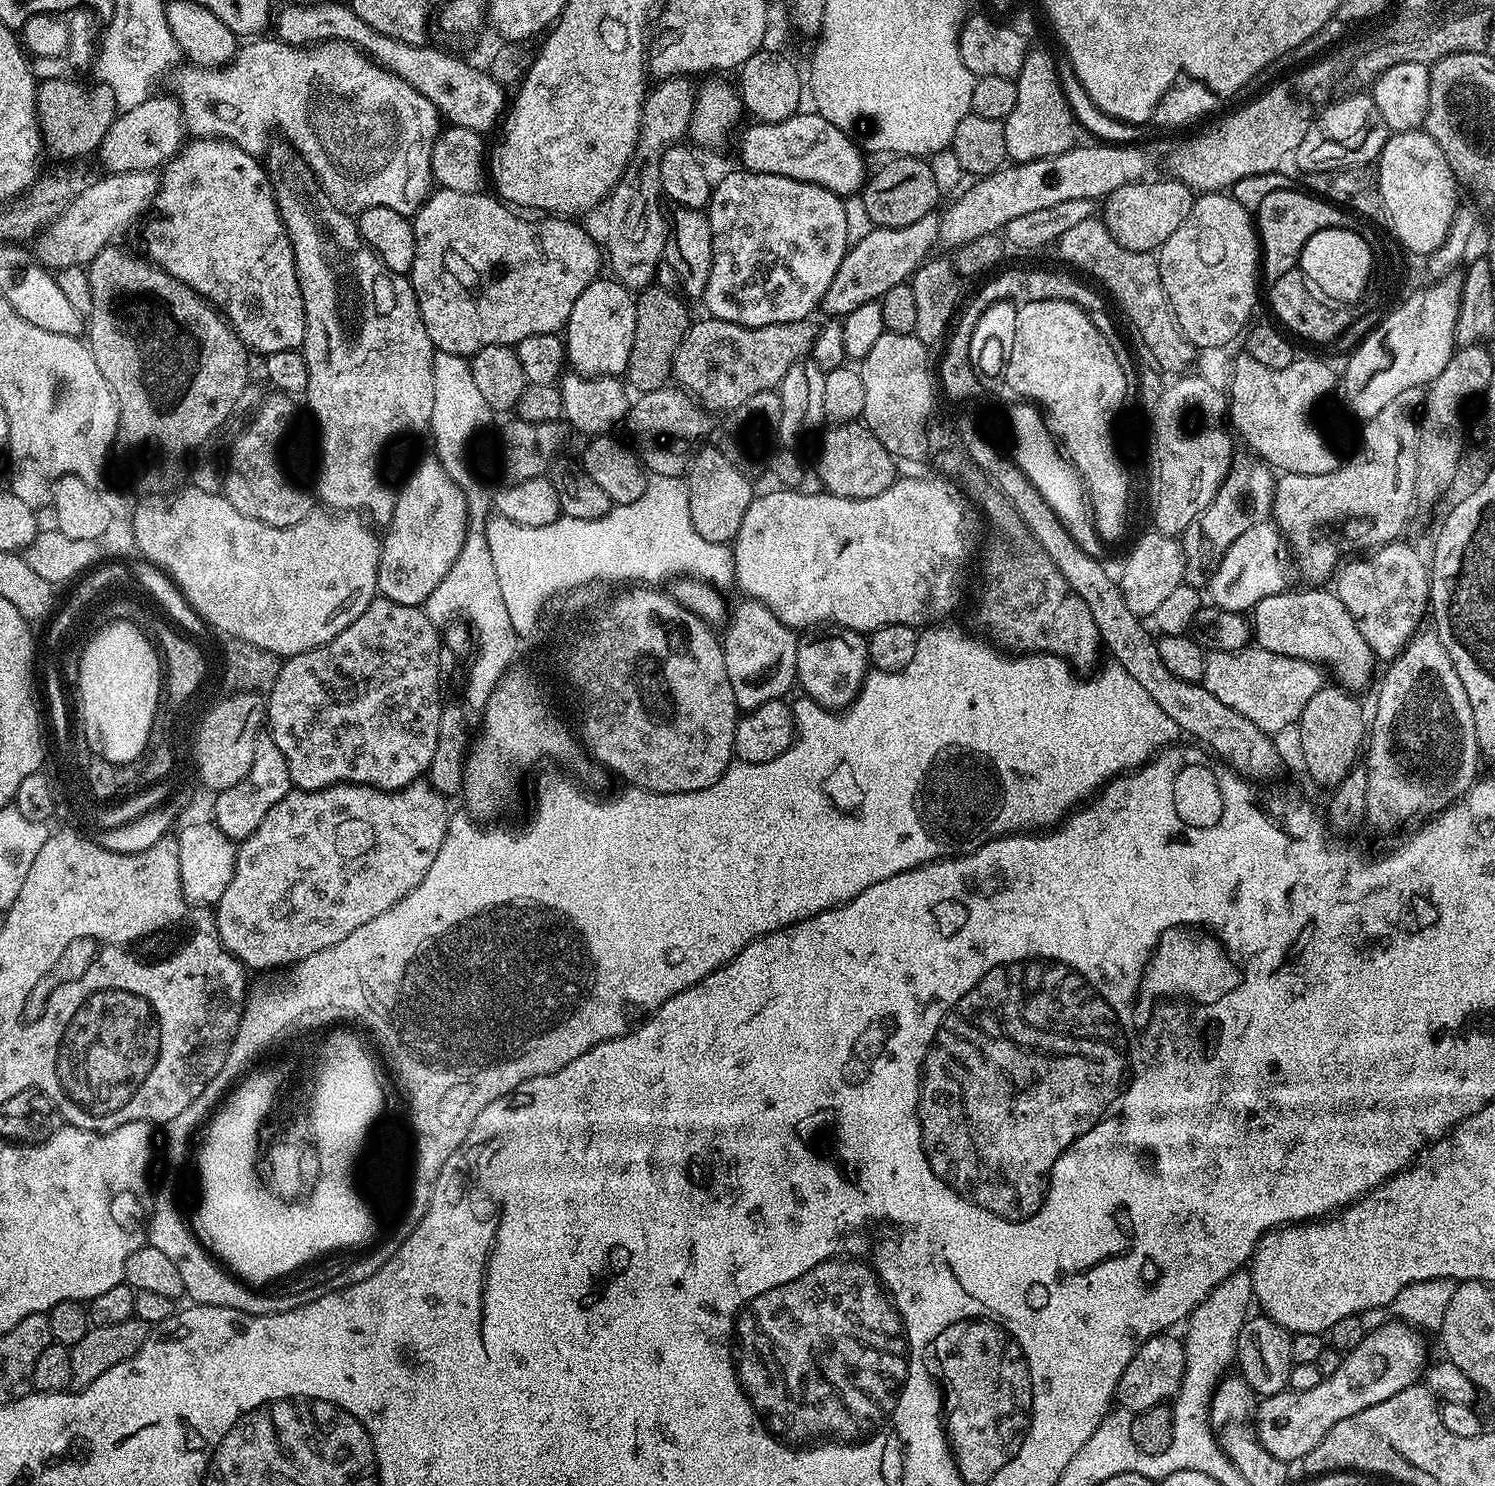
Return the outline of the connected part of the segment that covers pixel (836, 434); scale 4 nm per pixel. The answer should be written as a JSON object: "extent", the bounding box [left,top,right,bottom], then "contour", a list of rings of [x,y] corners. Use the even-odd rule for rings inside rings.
{"extent":[814,424,898,498],"contour":[[[838,424],[829,429],[820,444],[820,457],[814,464],[814,471],[822,478],[825,492],[842,498],[874,498],[898,479],[897,461],[865,424]]]}

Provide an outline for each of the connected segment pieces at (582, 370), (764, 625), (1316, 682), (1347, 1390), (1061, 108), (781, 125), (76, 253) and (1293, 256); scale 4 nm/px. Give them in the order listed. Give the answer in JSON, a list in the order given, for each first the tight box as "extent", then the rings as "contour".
[{"extent":[566,278,636,377],"contour":[[[597,278],[593,280],[582,294],[578,294],[578,302],[574,302],[574,310],[570,310],[570,318],[566,325],[566,360],[575,371],[582,376],[615,376],[623,377],[628,371],[630,350],[634,346],[634,330],[636,329],[636,302],[633,293],[615,278]]]},{"extent":[722,598,798,710],"contour":[[[744,598],[741,601],[733,612],[731,609],[727,617],[728,629],[722,632],[722,643],[726,658],[726,675],[730,677],[736,707],[740,710],[751,710],[762,706],[762,702],[787,697],[786,694],[791,690],[792,684],[794,688],[797,683],[798,636],[762,602],[751,598]]]},{"extent":[1202,646,1326,734],"contour":[[[1247,646],[1238,652],[1208,652],[1208,661],[1202,681],[1204,688],[1218,698],[1218,702],[1230,706],[1230,710],[1238,710],[1238,714],[1246,714],[1263,732],[1277,734],[1299,721],[1302,710],[1306,710],[1306,702],[1314,698],[1314,694],[1325,687],[1326,680],[1321,665],[1312,664],[1309,660],[1290,658],[1282,654],[1274,654],[1259,646]]]},{"extent":[1254,1322,1430,1462],"contour":[[[1385,1322],[1378,1328],[1365,1331],[1358,1347],[1341,1359],[1334,1374],[1321,1378],[1318,1386],[1313,1386],[1311,1390],[1301,1392],[1285,1390],[1273,1396],[1263,1397],[1259,1401],[1254,1421],[1256,1437],[1262,1442],[1262,1446],[1266,1446],[1266,1450],[1270,1450],[1270,1454],[1274,1454],[1274,1458],[1285,1462],[1303,1461],[1304,1456],[1310,1454],[1310,1450],[1314,1450],[1314,1446],[1318,1446],[1322,1438],[1326,1438],[1330,1426],[1338,1426],[1342,1418],[1350,1418],[1350,1414],[1358,1414],[1358,1410],[1366,1410],[1366,1406],[1378,1406],[1378,1402],[1394,1398],[1398,1390],[1406,1390],[1423,1377],[1430,1357],[1424,1349],[1424,1340],[1420,1336],[1423,1335],[1411,1324],[1403,1322]]]},{"extent":[1004,46,1078,164],"contour":[[[1040,46],[1033,47],[1022,62],[1022,70],[1015,78],[1018,102],[1014,102],[1014,110],[1010,110],[1007,120],[1004,121],[1008,160],[1017,164],[1047,156],[1057,156],[1070,150],[1077,143],[1078,125],[1070,106],[1067,104],[1066,94],[1063,93],[1063,88],[1060,85],[1057,61],[1052,61],[1051,54],[1043,52],[1038,47]]]},{"extent":[740,110,870,198],"contour":[[[801,110],[795,116],[773,124],[749,123],[749,128],[740,136],[740,160],[743,171],[758,174],[778,174],[782,178],[794,178],[798,182],[810,182],[830,190],[836,196],[849,198],[863,189],[869,175],[870,167],[864,159],[865,153],[859,143],[849,133],[838,130],[834,122],[826,122],[815,110]]]},{"extent":[34,172,158,270],"contour":[[[114,172],[101,175],[101,180],[89,183],[71,207],[49,224],[35,241],[34,255],[45,268],[55,270],[66,266],[85,266],[104,248],[111,236],[128,228],[144,211],[149,211],[158,191],[158,176],[150,172]]]},{"extent":[1254,187,1357,282],"contour":[[[1295,187],[1274,190],[1263,199],[1262,204],[1254,211],[1254,223],[1262,253],[1262,276],[1271,282],[1282,278],[1290,269],[1297,267],[1300,251],[1306,242],[1318,230],[1327,228],[1356,228],[1357,217],[1349,214],[1344,208],[1337,206],[1307,190],[1296,192]]]}]

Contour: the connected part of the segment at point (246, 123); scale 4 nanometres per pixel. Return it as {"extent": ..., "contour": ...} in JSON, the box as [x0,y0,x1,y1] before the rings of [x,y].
{"extent":[174,38,442,218],"contour":[[[256,38],[239,49],[232,63],[224,65],[223,68],[198,68],[195,66],[184,66],[175,73],[176,89],[174,95],[180,102],[180,107],[184,110],[184,123],[187,131],[196,138],[219,138],[228,140],[234,146],[246,150],[246,154],[257,158],[263,157],[270,147],[268,139],[272,136],[272,131],[277,128],[284,132],[283,139],[294,149],[297,156],[301,156],[308,163],[310,169],[316,176],[326,195],[332,199],[333,204],[339,204],[345,210],[359,210],[370,206],[390,206],[390,210],[398,210],[398,214],[409,218],[415,216],[417,210],[428,199],[434,188],[432,178],[432,151],[434,142],[440,137],[442,131],[442,117],[439,110],[410,82],[398,78],[392,72],[387,72],[380,64],[375,64],[369,56],[359,52],[353,44],[341,44],[339,42],[328,42],[323,46],[316,46],[309,50],[304,46],[286,44],[279,38],[264,40],[268,38]]]}

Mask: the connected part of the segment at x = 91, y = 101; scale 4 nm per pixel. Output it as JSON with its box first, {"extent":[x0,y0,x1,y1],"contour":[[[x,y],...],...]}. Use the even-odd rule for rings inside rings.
{"extent":[36,78,117,160],"contour":[[[76,78],[64,80],[41,80],[36,86],[36,106],[40,118],[40,134],[44,137],[45,149],[53,152],[60,160],[76,160],[79,156],[88,156],[97,151],[106,138],[106,130],[117,118],[116,103],[114,102],[114,90],[106,86],[103,82],[95,82],[87,88],[84,84],[79,84]]]}

